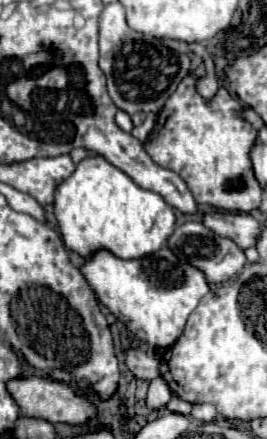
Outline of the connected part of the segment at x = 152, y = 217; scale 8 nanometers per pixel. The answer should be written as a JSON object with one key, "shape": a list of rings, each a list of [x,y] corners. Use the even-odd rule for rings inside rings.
{"shape":[[[90,155],[82,159],[74,173],[54,189],[54,215],[64,239],[64,245],[82,257],[92,255],[98,249],[108,249],[120,259],[138,259],[158,251],[174,231],[174,209],[154,191],[138,187],[124,171],[110,165],[102,155]]]}

